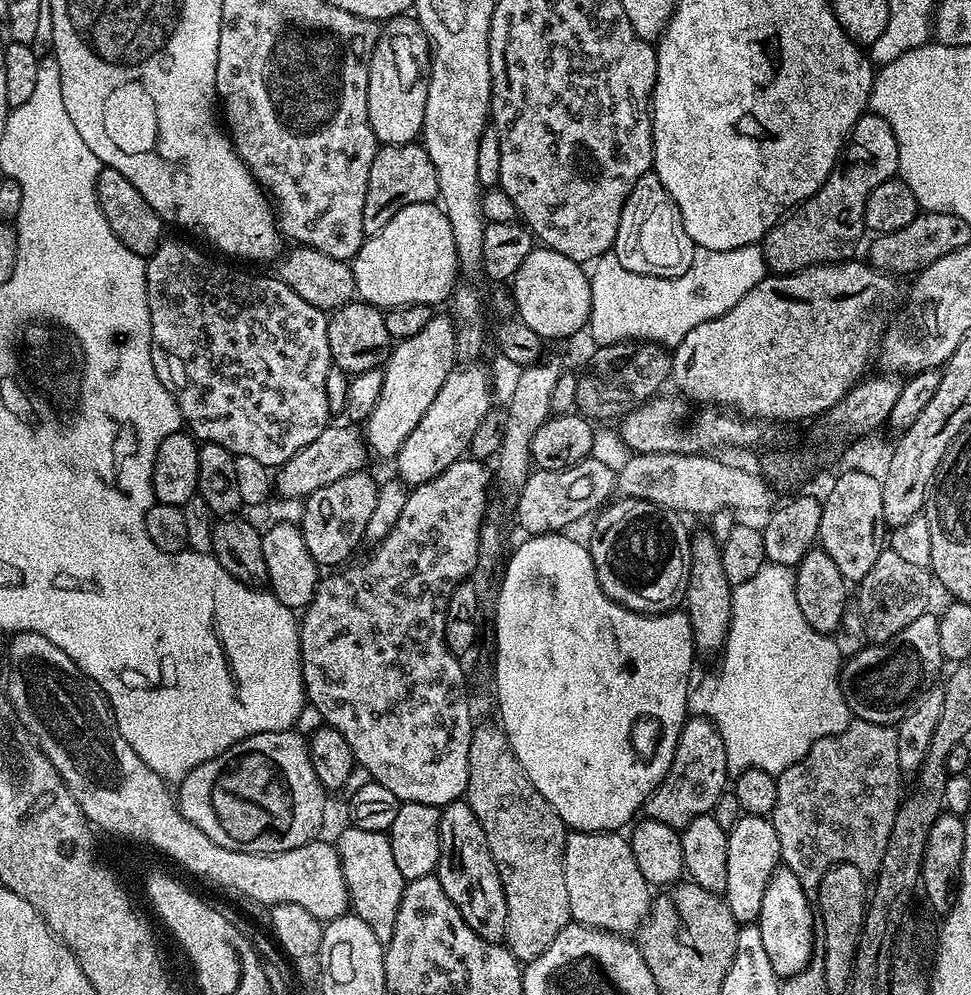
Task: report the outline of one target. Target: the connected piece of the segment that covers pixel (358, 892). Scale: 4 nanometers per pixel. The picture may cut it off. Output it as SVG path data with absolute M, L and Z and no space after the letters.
M351 826L336 840L335 846L336 853L340 855L344 877L348 883L351 911L358 918L362 918L362 922L366 922L366 926L370 926L370 930L374 930L374 934L381 944L387 946L394 938L394 926L398 922L398 906L402 902L406 883L402 870L398 870L398 866L394 863L394 850L391 842L383 832L362 830Z

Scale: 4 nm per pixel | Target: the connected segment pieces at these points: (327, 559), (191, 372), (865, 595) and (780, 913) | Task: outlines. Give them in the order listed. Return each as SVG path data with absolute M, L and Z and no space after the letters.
M361 470L347 474L344 478L310 493L303 501L304 515L298 527L306 538L306 548L317 564L343 565L343 560L362 544L366 526L370 523L370 514L374 514L378 487L378 480L366 473L367 471Z
M165 239L158 246L158 250L154 250L152 256L146 260L146 294L148 295L148 305L150 306L150 326L152 327L152 357L154 358L154 370L158 374L158 378L162 382L162 386L172 389L172 395L178 402L180 408L180 419L186 425L187 431L195 436L197 441L205 444L217 444L218 446L226 446L226 450L230 450L233 456L245 456L246 458L255 458L257 462L262 462L267 468L276 470L284 465L288 459L293 458L303 447L310 445L310 442L318 438L320 434L330 425L334 413L330 410L330 402L326 398L326 374L330 374L330 370L334 366L332 363L332 355L330 354L330 338L328 337L328 316L326 312L319 309L318 306L312 306L306 302L304 298L300 298L286 284L275 275L271 276L251 276L248 272L243 272L240 268L235 268L235 263L225 262L223 259L217 258L215 255L207 256L200 248L195 248L192 244L187 244L184 240Z
M885 550L878 554L878 562L874 562L874 566L870 566L870 574L866 574L858 581L858 588L860 588L858 607L866 622L866 634L869 641L873 644L884 644L890 638L894 638L894 634L906 630L906 626L910 626L910 622L914 622L914 618L922 618L922 614L929 611L928 591L934 588L934 584L929 573L923 567L914 562L906 562L901 555L891 550Z
M783 866L776 869L766 886L766 895L762 897L762 910L758 921L762 930L762 943L766 946L766 954L770 958L770 966L774 966L777 976L787 978L798 974L810 962L814 938L814 904L809 893L805 892L798 877Z

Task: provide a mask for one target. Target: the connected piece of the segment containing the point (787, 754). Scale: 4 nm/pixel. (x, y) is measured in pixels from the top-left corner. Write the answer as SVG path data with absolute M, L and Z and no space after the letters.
M766 562L762 566L762 570L758 570L758 574L754 574L754 578L749 578L746 582L733 587L732 617L730 618L728 637L724 643L724 651L720 662L720 677L716 680L716 693L713 696L689 695L688 710L689 713L697 716L708 717L718 730L718 734L722 734L722 742L726 746L726 762L728 763L729 773L739 774L753 768L754 770L766 770L772 776L777 777L790 766L799 762L808 753L810 746L814 746L816 740L838 734L842 730L846 730L846 726L850 723L848 703L844 701L844 695L840 689L840 670L842 667L840 651L835 639L829 633L816 632L814 626L810 626L810 622L806 622L806 618L802 618L802 610L798 606L798 594L796 593L796 573L793 569L781 564Z

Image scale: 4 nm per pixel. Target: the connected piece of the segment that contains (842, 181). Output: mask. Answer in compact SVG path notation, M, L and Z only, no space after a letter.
M873 111L860 116L852 128L850 143L843 149L836 169L828 175L824 185L765 234L762 247L767 267L773 273L783 274L800 272L804 268L812 268L815 264L839 264L853 259L857 255L856 247L859 246L860 239L866 236L866 198L870 198L874 186L893 179L899 170L898 140L894 138L894 130L890 130L890 122L886 122L886 118Z

